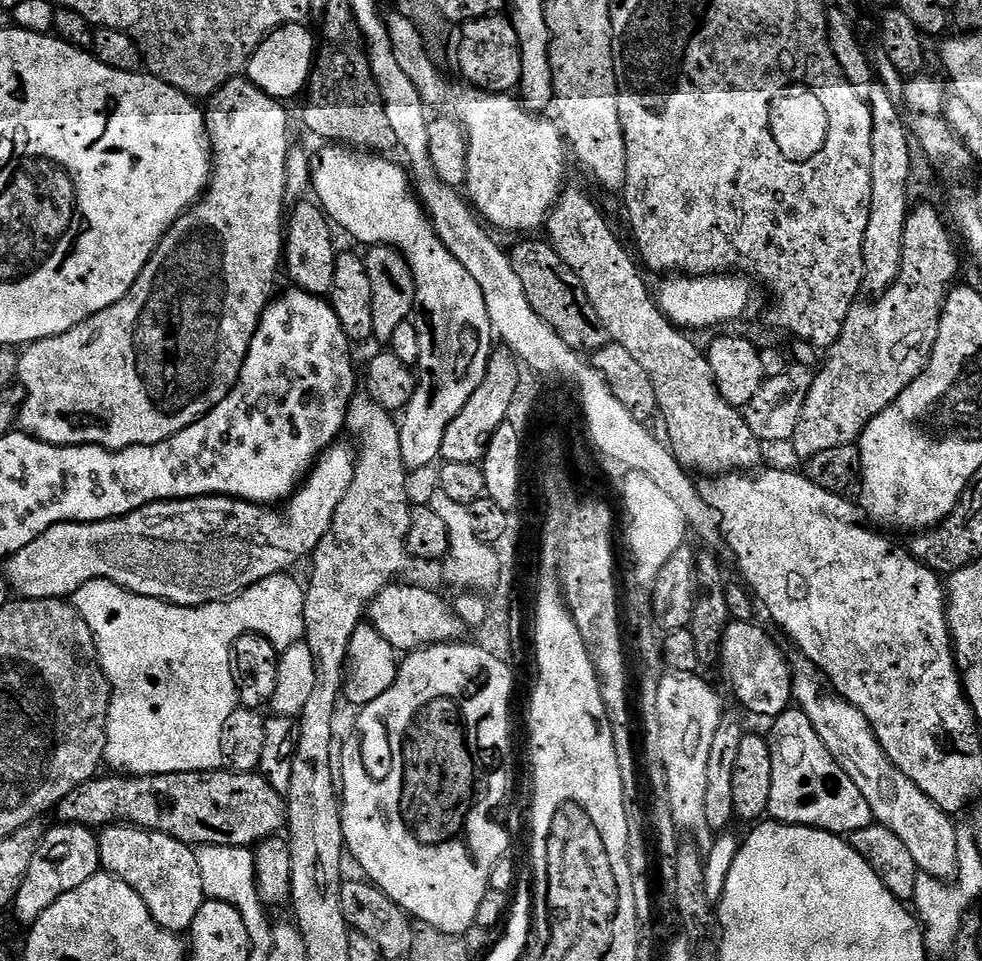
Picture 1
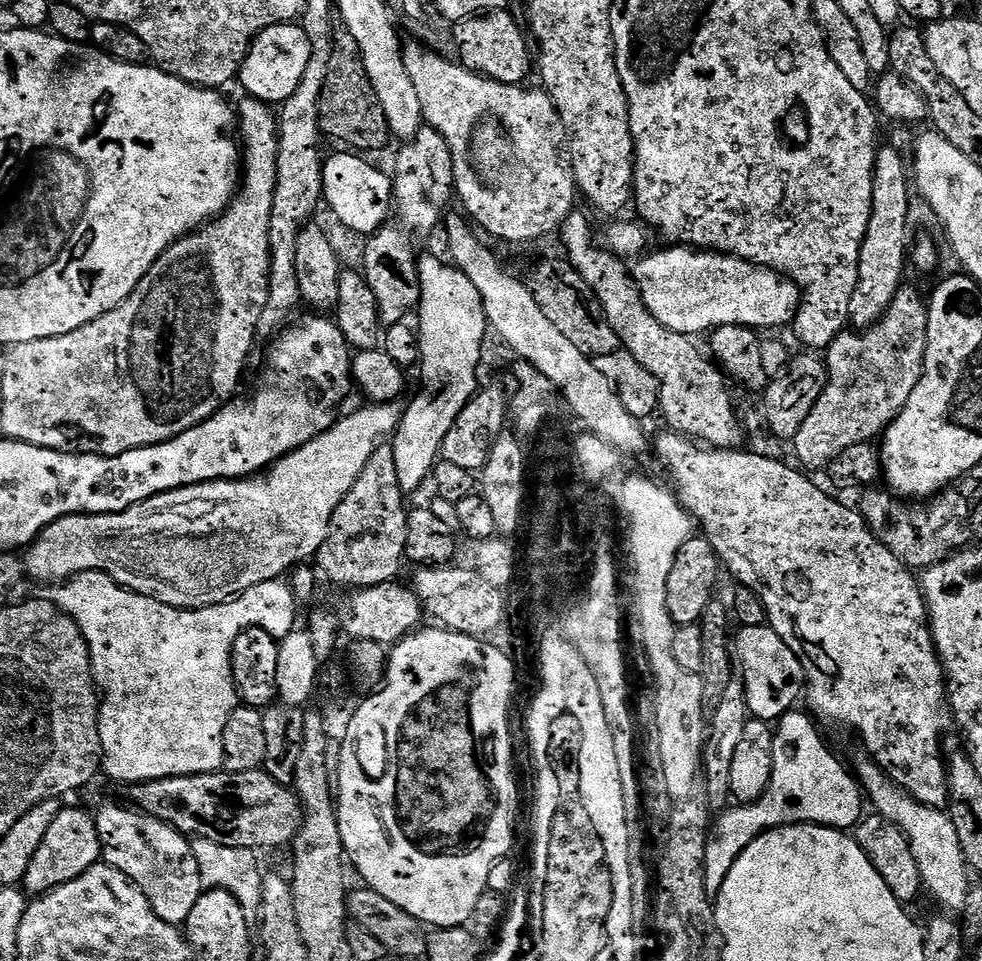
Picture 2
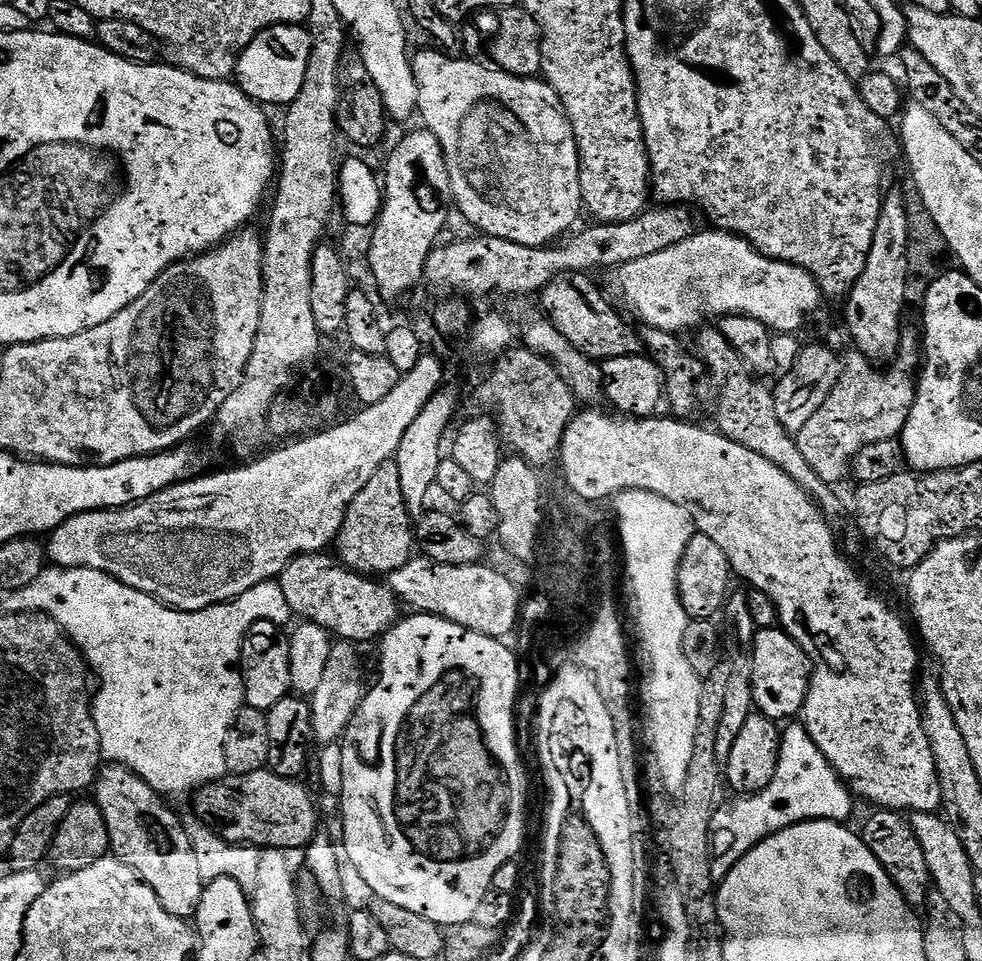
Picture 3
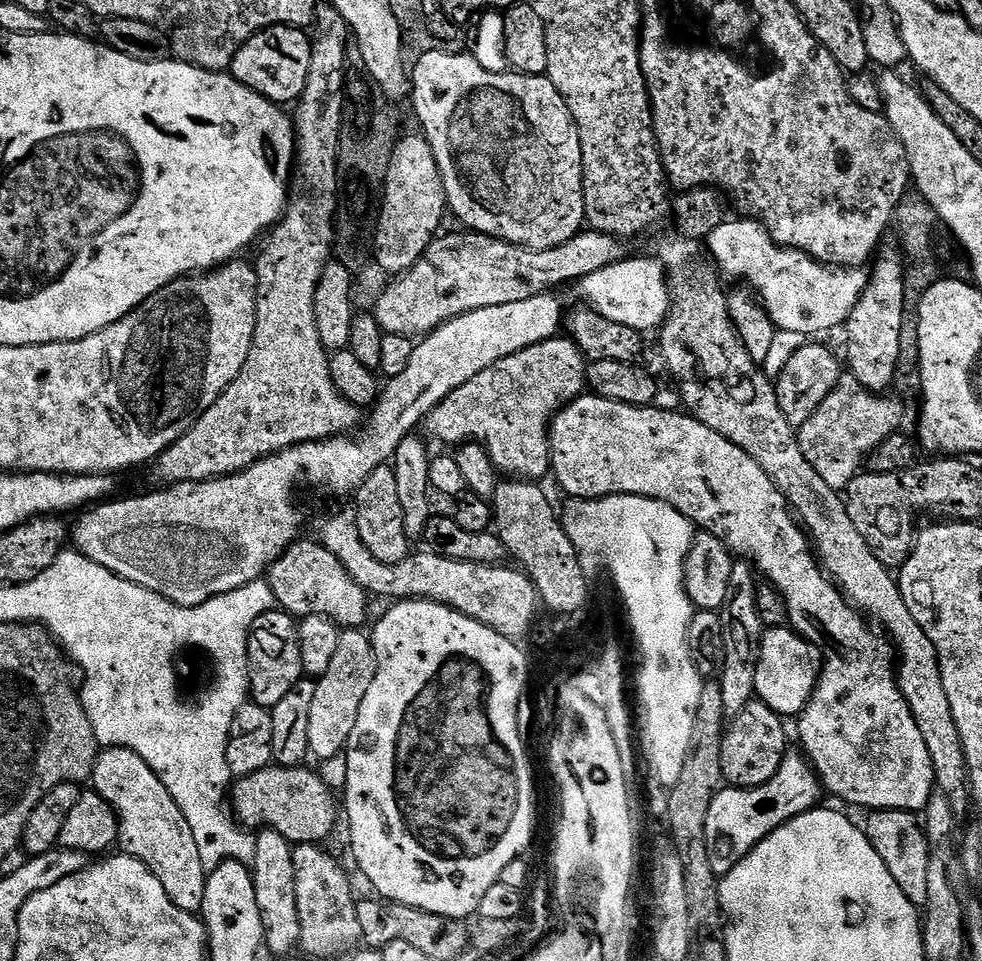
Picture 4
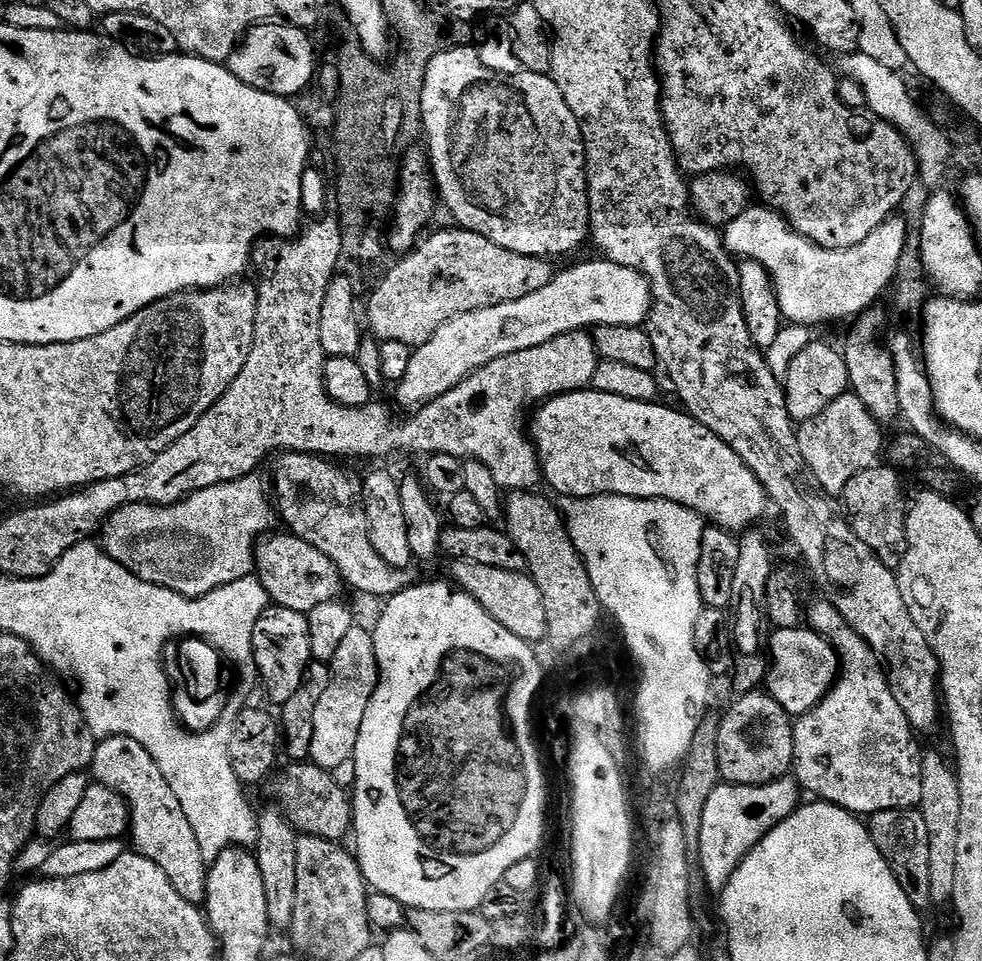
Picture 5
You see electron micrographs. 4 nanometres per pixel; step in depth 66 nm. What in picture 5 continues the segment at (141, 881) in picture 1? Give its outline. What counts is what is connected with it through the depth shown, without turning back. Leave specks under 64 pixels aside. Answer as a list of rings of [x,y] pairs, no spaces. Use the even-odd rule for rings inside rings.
[[[106,736],[96,745],[96,753],[92,756],[90,776],[95,783],[112,788],[128,804],[130,817],[130,837],[137,853],[150,862],[162,866],[162,874],[170,878],[174,890],[190,904],[197,906],[205,903],[204,895],[208,885],[208,868],[200,853],[198,838],[194,838],[194,830],[190,822],[186,822],[186,814],[182,814],[182,806],[178,806],[178,798],[174,798],[174,790],[162,778],[162,770],[146,754],[146,750],[134,738],[125,736]]]

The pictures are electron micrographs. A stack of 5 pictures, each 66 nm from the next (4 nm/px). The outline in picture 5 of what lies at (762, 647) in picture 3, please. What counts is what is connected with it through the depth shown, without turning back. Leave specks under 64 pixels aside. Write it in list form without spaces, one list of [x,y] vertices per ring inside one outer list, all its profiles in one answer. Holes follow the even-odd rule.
[[[807,626],[778,628],[771,634],[772,641],[766,644],[767,650],[772,651],[772,660],[767,665],[766,691],[789,716],[805,716],[812,708],[818,707],[835,684],[840,674],[840,658],[825,636]]]

